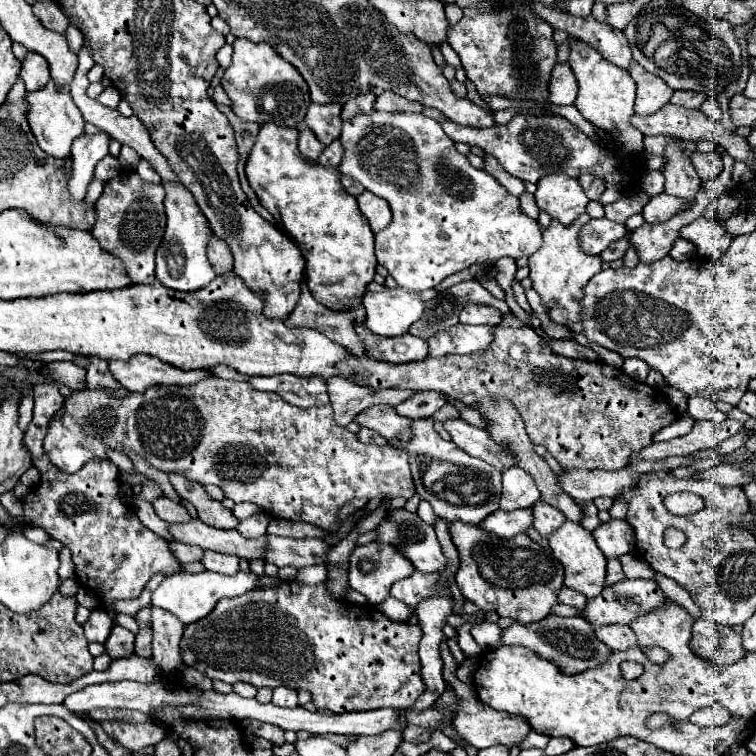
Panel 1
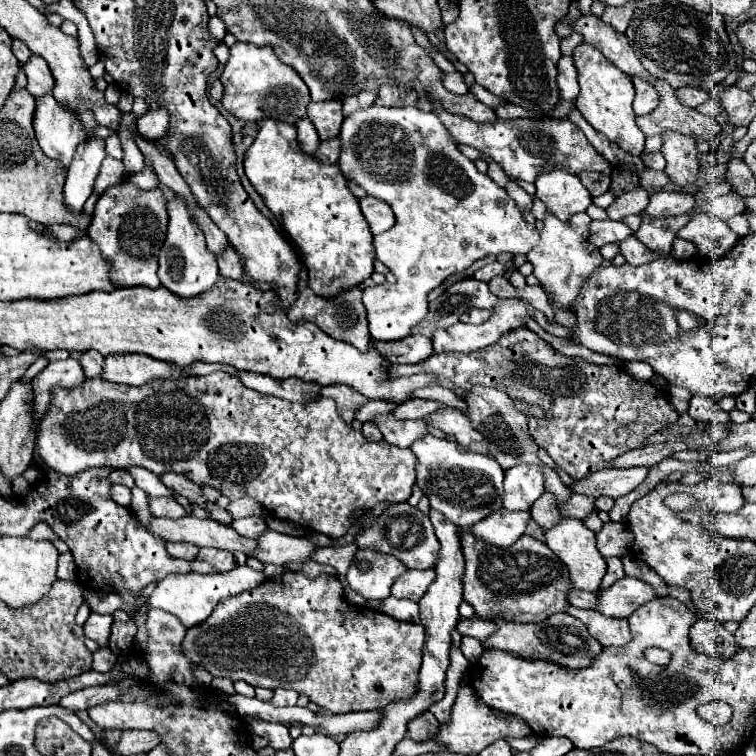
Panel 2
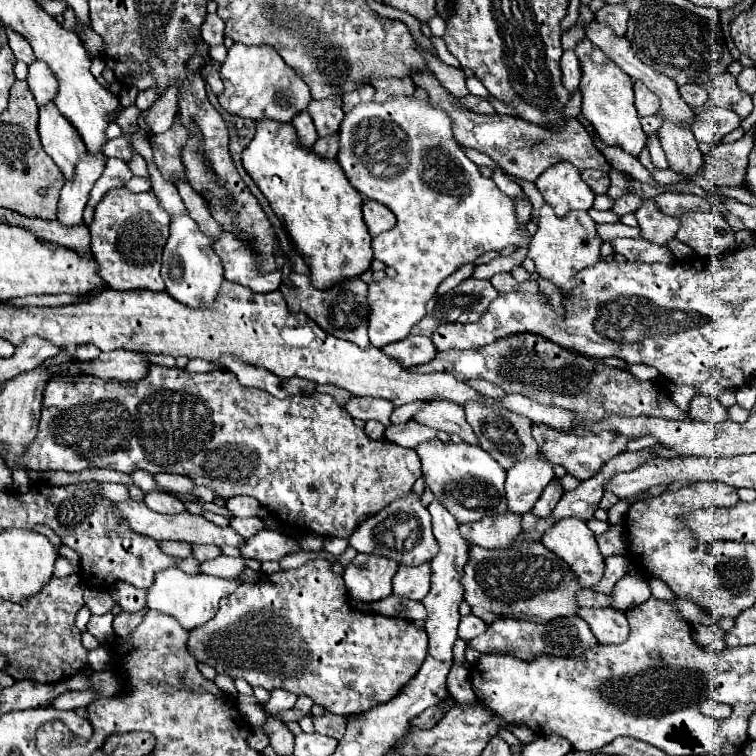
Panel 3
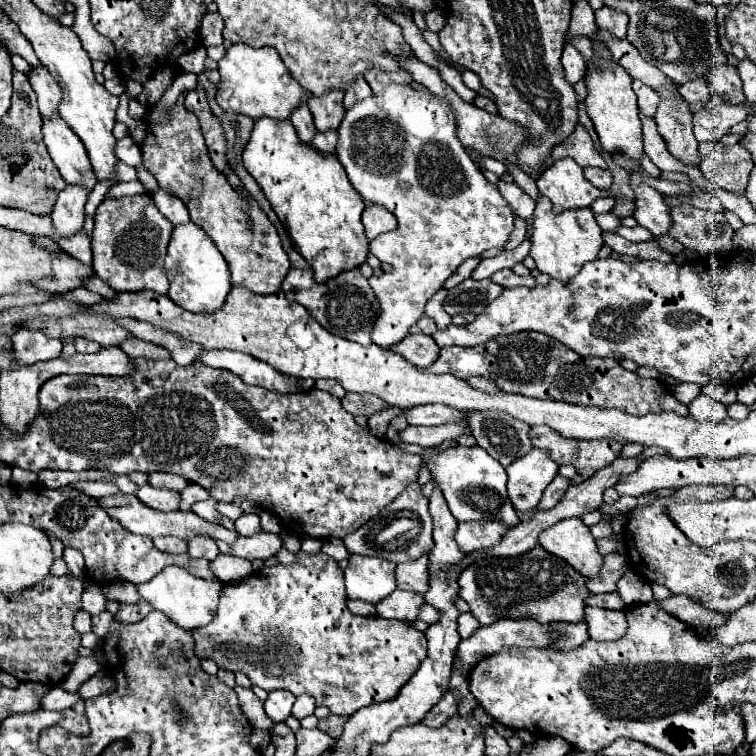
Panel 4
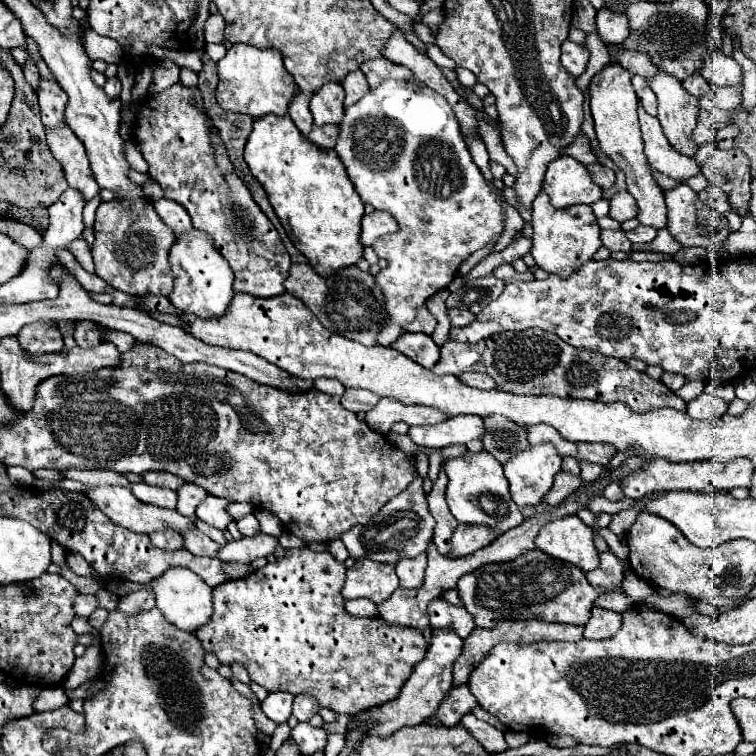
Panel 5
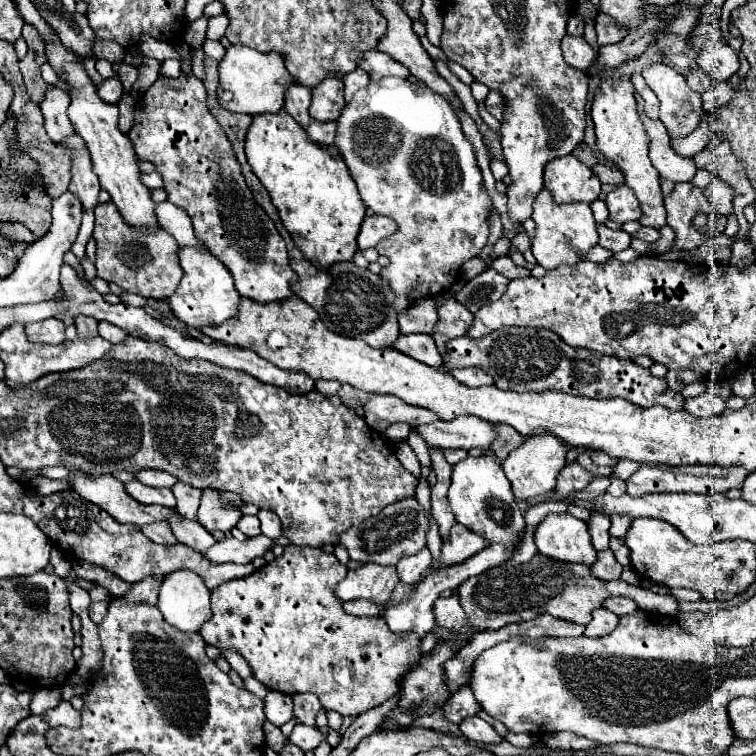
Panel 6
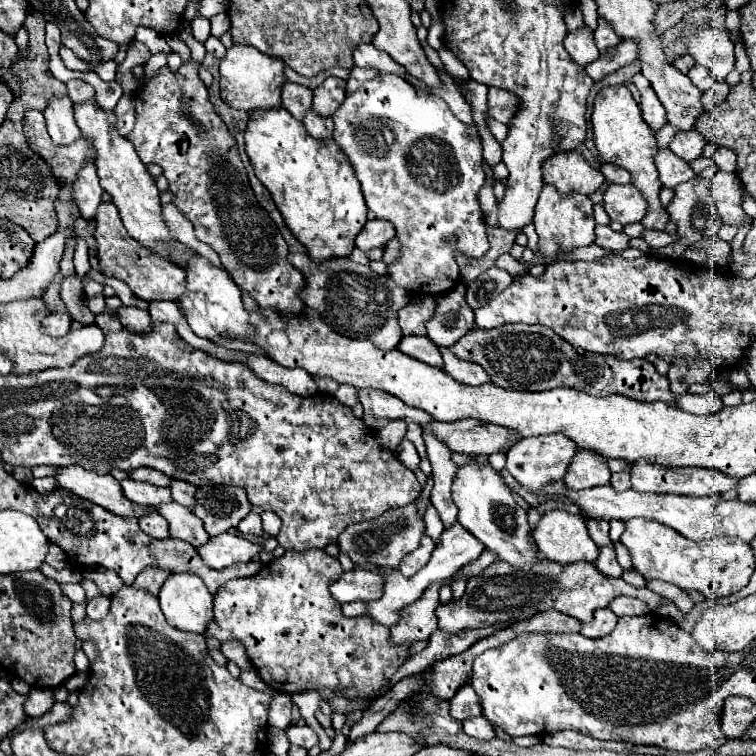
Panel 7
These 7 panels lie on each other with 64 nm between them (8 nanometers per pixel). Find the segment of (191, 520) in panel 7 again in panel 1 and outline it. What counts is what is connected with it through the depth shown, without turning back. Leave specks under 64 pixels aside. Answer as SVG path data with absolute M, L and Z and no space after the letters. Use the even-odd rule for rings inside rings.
M204 550L202 564L206 566L206 570L220 572L220 574L236 574L238 572L238 558L236 556L220 554L214 550Z

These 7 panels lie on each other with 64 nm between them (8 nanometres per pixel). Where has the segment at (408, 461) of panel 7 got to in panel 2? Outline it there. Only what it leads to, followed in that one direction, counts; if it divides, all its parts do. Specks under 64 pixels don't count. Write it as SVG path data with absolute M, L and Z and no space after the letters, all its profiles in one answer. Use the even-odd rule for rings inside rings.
M408 502L388 506L372 526L362 528L356 534L358 548L372 548L384 554L394 554L406 568L434 568L438 560L438 538L434 538L434 528L430 518L418 510L418 506L410 506Z

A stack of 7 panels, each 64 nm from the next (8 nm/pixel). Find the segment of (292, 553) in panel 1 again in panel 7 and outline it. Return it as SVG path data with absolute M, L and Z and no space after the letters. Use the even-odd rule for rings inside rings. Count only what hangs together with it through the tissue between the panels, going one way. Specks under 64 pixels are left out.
M224 532L220 536L210 538L204 546L200 546L198 554L208 568L222 570L232 564L252 560L260 550L260 544L254 544L234 532Z

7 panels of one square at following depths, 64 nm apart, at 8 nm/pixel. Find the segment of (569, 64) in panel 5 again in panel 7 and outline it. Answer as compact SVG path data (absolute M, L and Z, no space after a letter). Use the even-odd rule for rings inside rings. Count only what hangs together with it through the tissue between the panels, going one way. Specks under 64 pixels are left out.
M584 24L582 28L570 32L564 40L564 48L568 50L568 54L574 58L574 62L586 66L590 62L594 62L600 54L598 48L594 44L594 32Z

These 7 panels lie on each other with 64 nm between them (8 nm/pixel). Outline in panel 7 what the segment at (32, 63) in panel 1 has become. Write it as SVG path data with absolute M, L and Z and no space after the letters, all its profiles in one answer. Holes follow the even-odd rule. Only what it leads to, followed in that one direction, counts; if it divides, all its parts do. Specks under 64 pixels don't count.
M52 98L50 106L44 110L48 134L54 144L70 144L80 136L80 128L74 120L74 104L66 98Z

